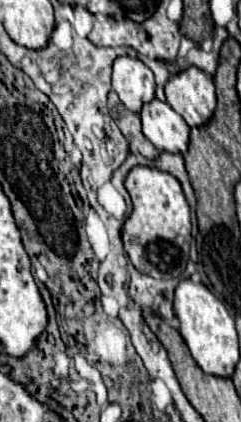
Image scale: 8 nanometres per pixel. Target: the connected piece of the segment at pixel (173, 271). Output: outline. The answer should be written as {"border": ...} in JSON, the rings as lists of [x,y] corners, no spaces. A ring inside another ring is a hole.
{"border":[[[133,166],[125,178],[125,188],[131,196],[133,210],[123,224],[123,248],[131,264],[153,278],[177,278],[189,260],[191,218],[181,184],[169,172],[155,166]]]}

